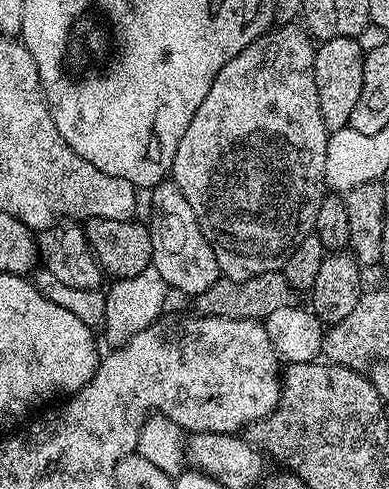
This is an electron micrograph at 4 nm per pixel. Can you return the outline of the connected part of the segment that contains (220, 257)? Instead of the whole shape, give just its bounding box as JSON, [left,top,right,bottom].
[171,23,330,280]

